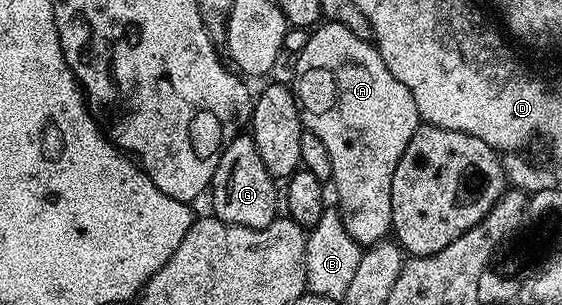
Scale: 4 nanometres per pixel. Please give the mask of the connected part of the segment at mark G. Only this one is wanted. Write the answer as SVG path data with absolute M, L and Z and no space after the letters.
M249 135L233 137L219 152L216 171L210 180L208 198L213 216L229 225L263 229L272 224L280 213L280 189L276 179L268 175L268 167L260 160L260 151Z

